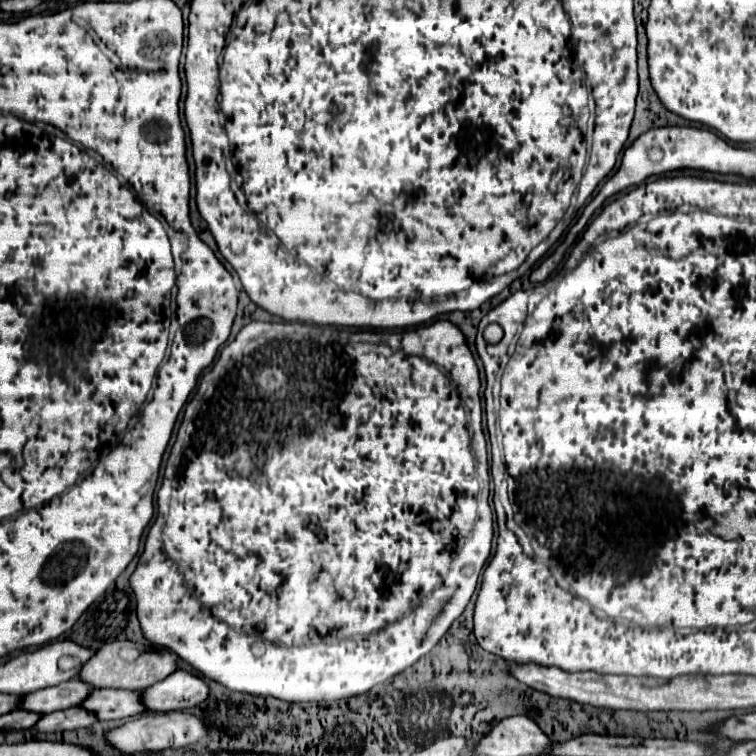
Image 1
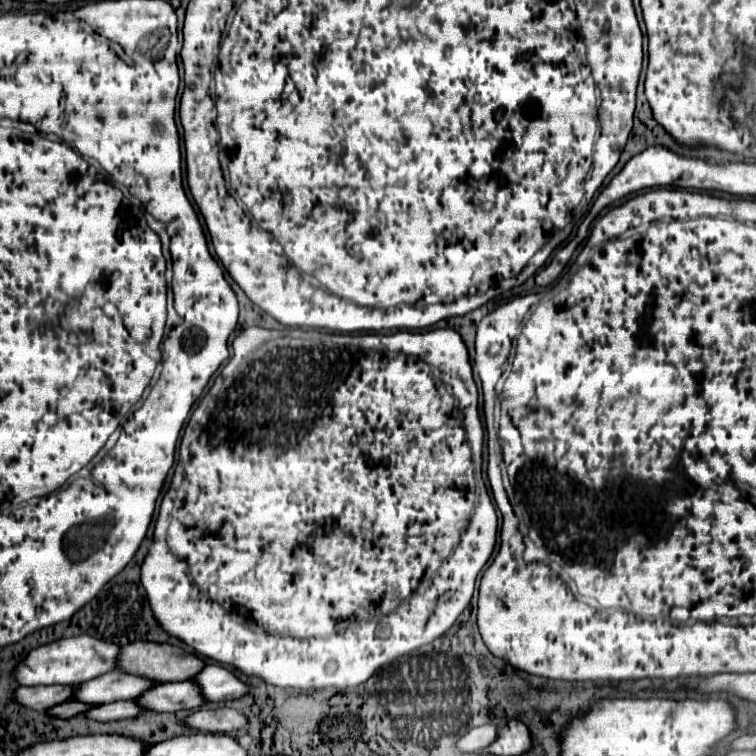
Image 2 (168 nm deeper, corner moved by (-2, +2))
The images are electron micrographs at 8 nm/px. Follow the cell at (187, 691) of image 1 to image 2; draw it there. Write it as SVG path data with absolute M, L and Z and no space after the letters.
M207 666L201 674L197 674L193 680L197 680L199 686L203 686L203 694L209 702L227 702L241 698L249 694L251 686L241 682L231 670L223 666Z

